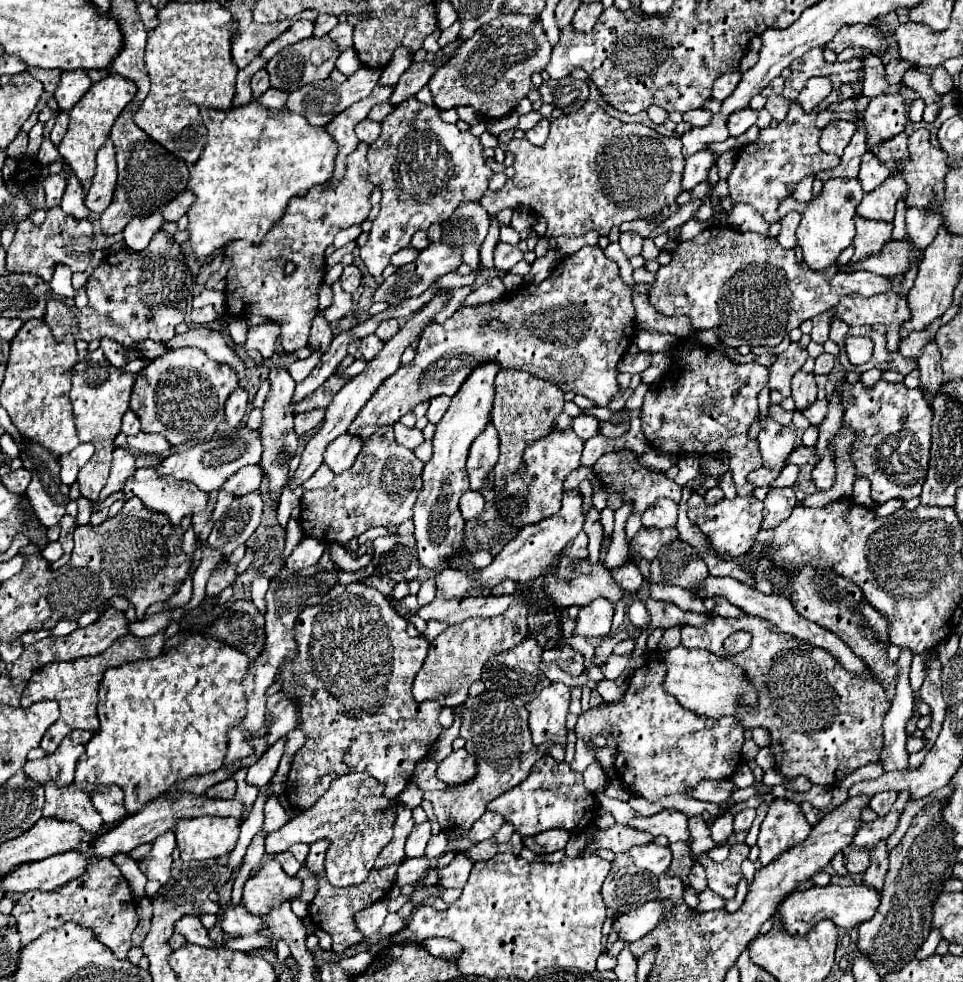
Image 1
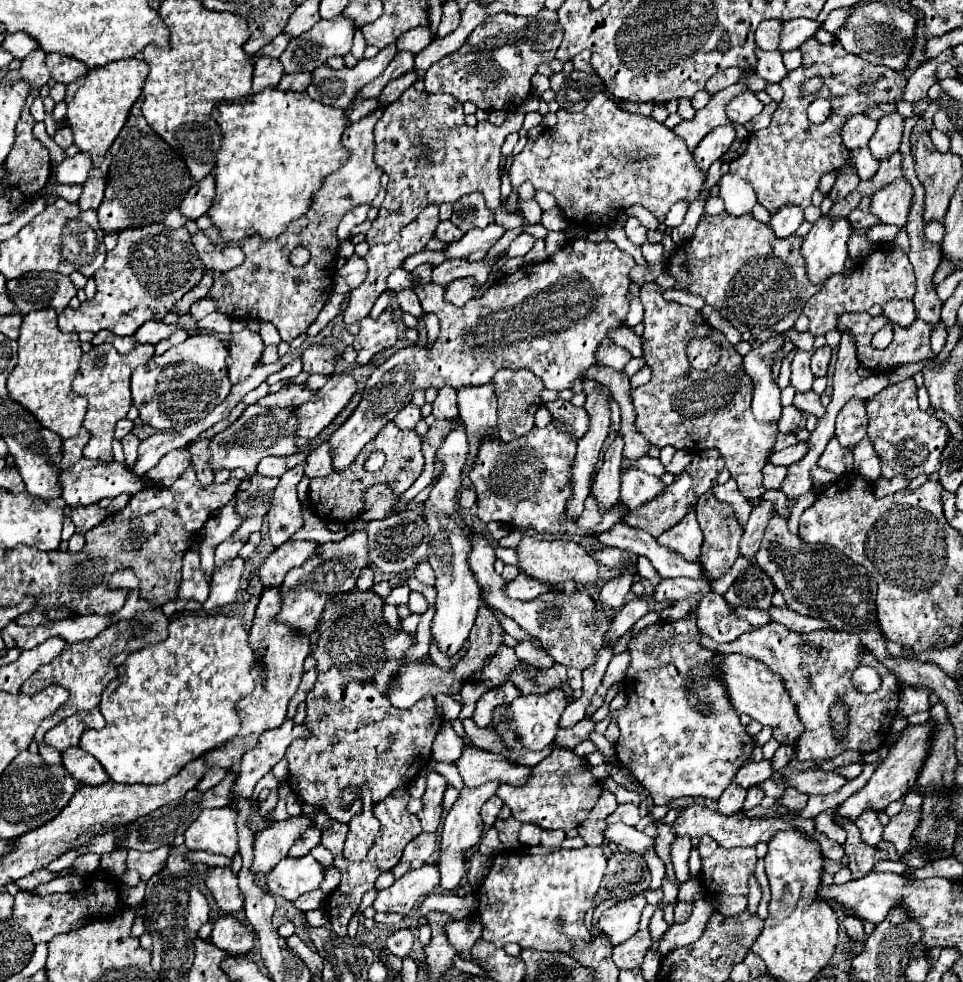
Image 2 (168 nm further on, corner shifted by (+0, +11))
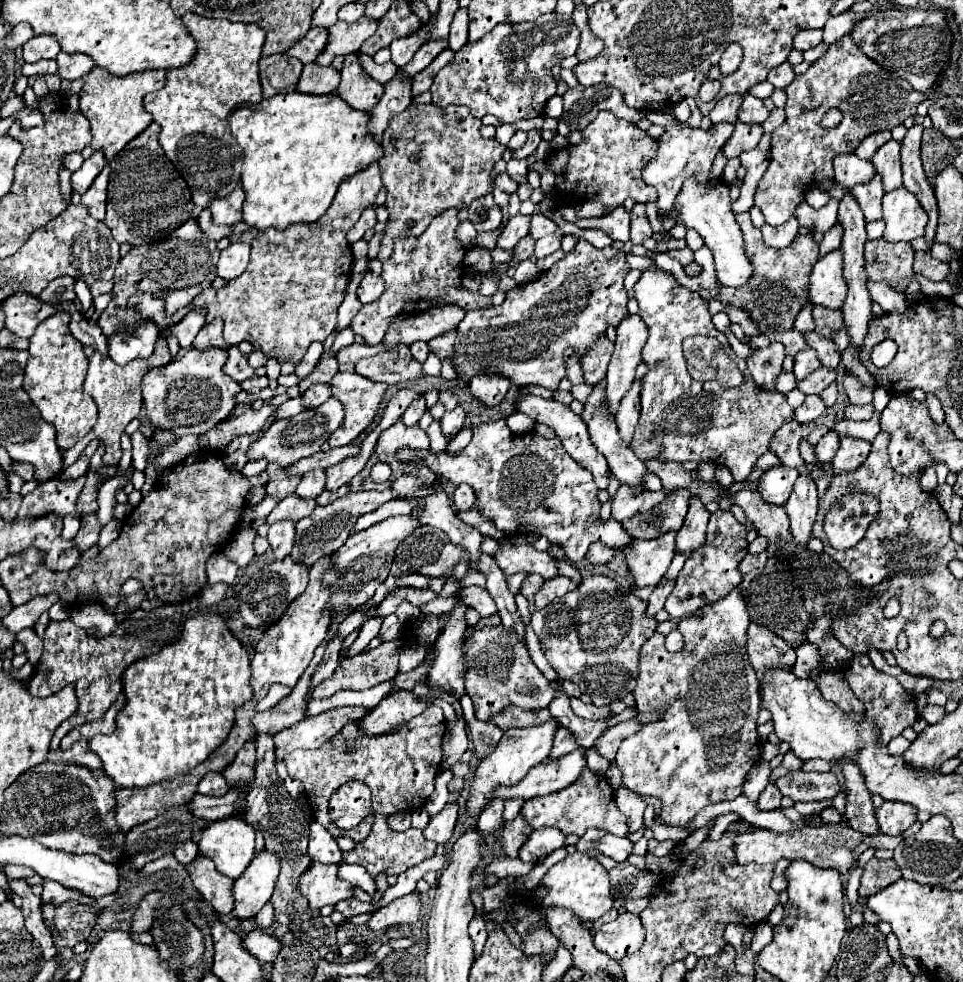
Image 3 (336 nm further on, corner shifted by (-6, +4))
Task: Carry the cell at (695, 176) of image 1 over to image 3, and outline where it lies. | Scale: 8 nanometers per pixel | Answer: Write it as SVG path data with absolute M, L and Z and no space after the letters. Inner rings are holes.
M737 122L731 138L723 146L723 154L727 158L735 158L735 156L739 156L745 150L755 148L759 144L761 136L763 136L761 124L741 124L741 122Z

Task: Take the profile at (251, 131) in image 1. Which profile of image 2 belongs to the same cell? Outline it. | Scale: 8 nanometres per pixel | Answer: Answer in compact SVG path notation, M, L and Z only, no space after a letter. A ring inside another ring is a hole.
M265 89L243 101L219 103L211 115L221 127L223 143L215 161L215 199L207 209L207 217L219 229L225 243L239 243L253 233L263 239L281 235L293 219L307 213L317 183L325 175L335 173L349 157L349 151L341 145L341 135L347 127L343 109L313 101L305 93Z

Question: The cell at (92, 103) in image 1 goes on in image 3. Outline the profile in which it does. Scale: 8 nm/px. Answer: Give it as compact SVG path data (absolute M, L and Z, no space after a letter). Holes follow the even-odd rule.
M95 66L85 76L85 86L81 90L81 112L91 122L91 148L103 150L107 160L111 160L117 152L121 152L133 138L137 138L151 122L151 114L143 108L143 98L149 92L157 92L165 86L167 72L165 70L145 70L141 74L129 76L113 76L107 70Z

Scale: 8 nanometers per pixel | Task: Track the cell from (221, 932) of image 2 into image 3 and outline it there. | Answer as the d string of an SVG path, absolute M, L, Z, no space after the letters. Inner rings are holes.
M253 930L249 932L245 938L243 938L243 946L263 964L267 962L273 962L273 958L277 958L283 942L279 942L277 938L265 934L263 930Z

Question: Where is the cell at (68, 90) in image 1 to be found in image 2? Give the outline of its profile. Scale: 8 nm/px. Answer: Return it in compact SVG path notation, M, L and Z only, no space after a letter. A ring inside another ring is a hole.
M49 53L47 55L47 67L51 71L51 77L57 81L57 83L73 83L77 81L79 77L87 75L87 65L85 63L79 63L77 59L71 59L71 57L65 57L65 55L57 55L57 53Z

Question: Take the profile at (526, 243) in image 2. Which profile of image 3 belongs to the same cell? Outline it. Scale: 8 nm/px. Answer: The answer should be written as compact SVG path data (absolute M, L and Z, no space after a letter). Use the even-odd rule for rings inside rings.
M551 234L551 236L545 236L545 238L539 238L535 242L535 256L537 258L545 258L553 252L557 252L561 248L561 238L557 234Z

